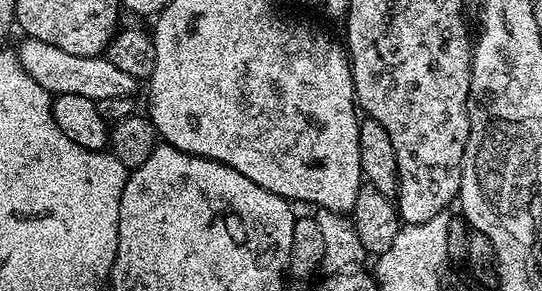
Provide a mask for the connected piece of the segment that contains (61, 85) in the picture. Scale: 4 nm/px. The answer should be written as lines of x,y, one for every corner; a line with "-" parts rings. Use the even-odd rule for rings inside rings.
25,36
23,40
20,49
18,48
22,67
42,88
53,95
86,95
86,99
98,102
114,97
132,97
135,94
137,78
114,67
114,63
110,63
107,56
70,55
70,51
62,51
62,47
54,47
54,43
44,43
42,39

